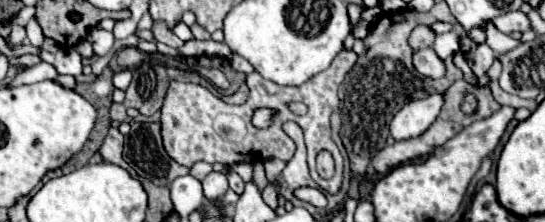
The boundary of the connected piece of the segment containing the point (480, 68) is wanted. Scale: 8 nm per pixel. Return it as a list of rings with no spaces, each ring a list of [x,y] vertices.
[[[482,44],[482,46],[478,46],[478,50],[468,58],[468,64],[472,66],[474,74],[480,78],[482,74],[488,72],[488,68],[492,66],[494,60],[496,60],[496,56],[494,56],[494,52],[490,50],[490,46],[488,46],[488,44]]]

